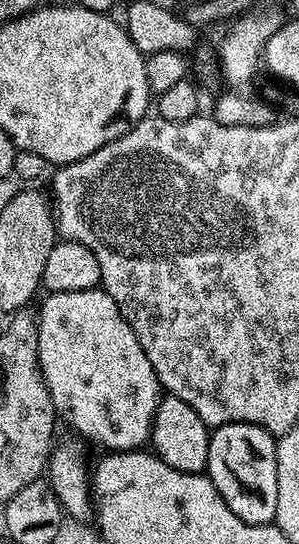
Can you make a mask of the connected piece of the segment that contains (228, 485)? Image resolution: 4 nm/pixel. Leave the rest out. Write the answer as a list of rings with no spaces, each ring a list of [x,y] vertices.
[[[231,422],[215,427],[210,434],[210,452],[206,476],[218,488],[222,500],[246,524],[266,526],[276,521],[278,508],[277,439],[266,428]]]

